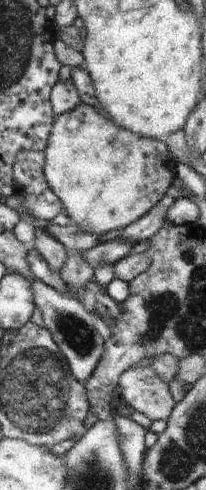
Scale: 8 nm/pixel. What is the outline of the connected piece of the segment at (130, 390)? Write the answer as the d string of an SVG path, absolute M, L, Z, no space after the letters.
M137 366L130 368L120 376L118 385L119 394L135 411L143 413L151 421L165 421L171 415L176 403L171 397L169 387L155 374L151 366Z

